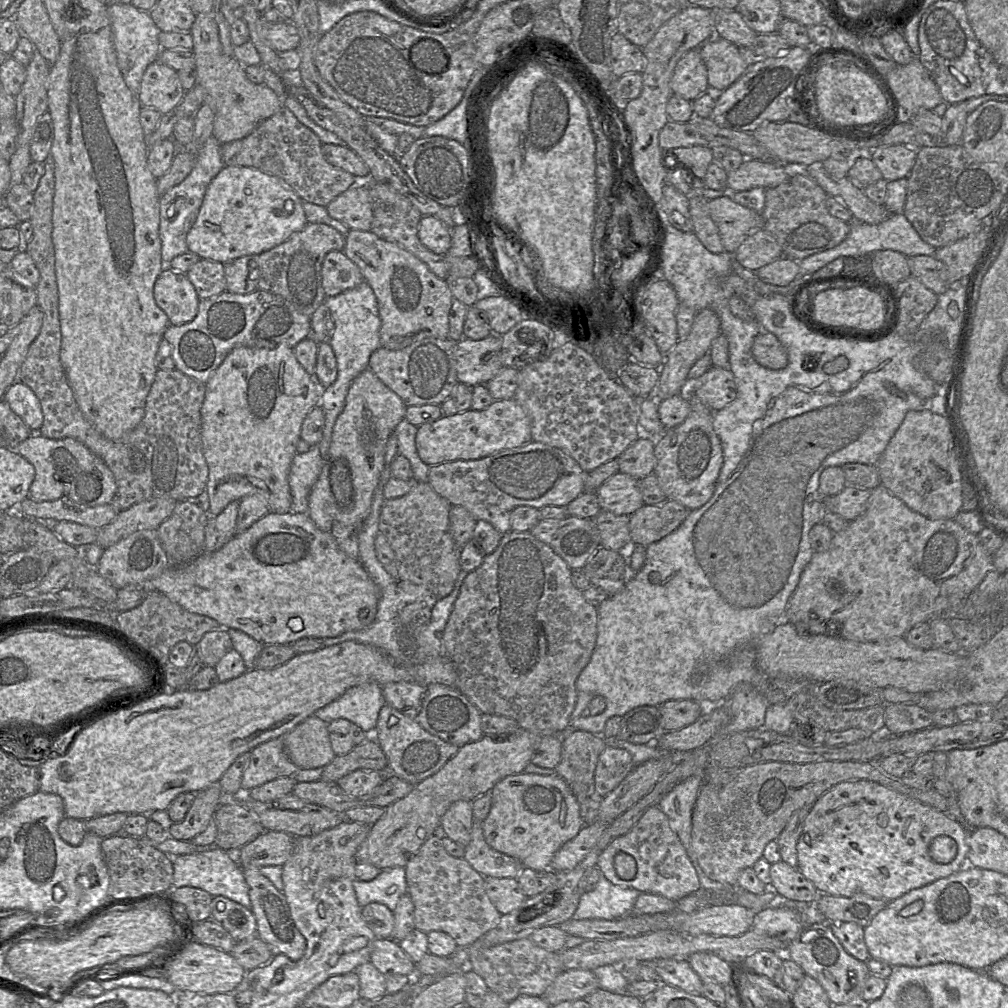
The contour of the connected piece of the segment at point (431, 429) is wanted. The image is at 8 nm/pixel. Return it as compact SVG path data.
M514 398L499 399L493 400L485 409L443 415L432 423L417 427L416 450L421 461L430 467L455 460L480 459L503 449L522 446L531 440L531 421L525 409Z

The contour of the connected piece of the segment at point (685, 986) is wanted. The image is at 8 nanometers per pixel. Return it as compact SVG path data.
M660 959L655 962L641 962L641 963L653 963L654 970L657 974L657 979L661 984L667 984L678 988L686 993L695 996L702 996L703 982L700 977L694 972L692 967L687 961L674 960L674 959Z

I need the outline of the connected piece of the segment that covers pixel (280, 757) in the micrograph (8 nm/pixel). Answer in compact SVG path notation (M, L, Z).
M281 737L257 745L241 779L242 792L280 777L293 776L299 769L288 757Z

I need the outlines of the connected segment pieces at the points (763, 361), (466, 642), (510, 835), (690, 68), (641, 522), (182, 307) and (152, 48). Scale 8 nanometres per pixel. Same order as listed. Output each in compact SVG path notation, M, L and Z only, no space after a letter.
M762 331L755 337L751 353L757 363L772 370L784 369L788 364L785 346L768 331Z
M510 530L502 535L498 547L485 556L482 564L464 579L460 593L446 624L442 637L442 655L455 666L458 675L456 689L461 692L482 714L495 714L516 720L521 729L538 735L563 735L571 724L571 714L577 701L576 680L589 663L596 645L598 633L597 607L588 603L572 581L572 570L552 548L535 538L530 531Z
M510 775L495 784L491 796L489 814L482 822L485 841L492 849L518 860L524 868L549 869L555 853L584 826L575 796L558 775Z
M699 48L689 50L677 63L670 87L673 94L693 101L708 90L708 73Z
M675 500L662 504L642 505L629 515L632 545L648 545L659 541L676 530L690 510Z
M169 267L162 270L155 281L153 296L170 325L186 324L197 315L200 298L184 272Z
M131 3L111 4L108 5L107 10L111 20L118 67L126 85L137 94L146 68L158 60L162 50L158 40L160 30L153 22L149 12L142 11Z

